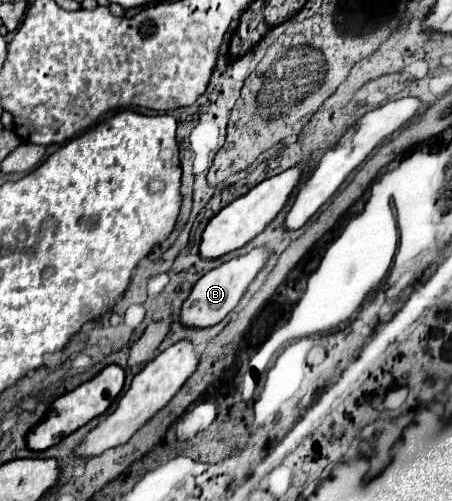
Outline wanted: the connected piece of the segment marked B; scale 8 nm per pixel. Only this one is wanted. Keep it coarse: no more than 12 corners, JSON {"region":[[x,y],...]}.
{"region":[[264,248],[224,262],[194,284],[180,324],[208,328],[240,302],[268,260]]}

